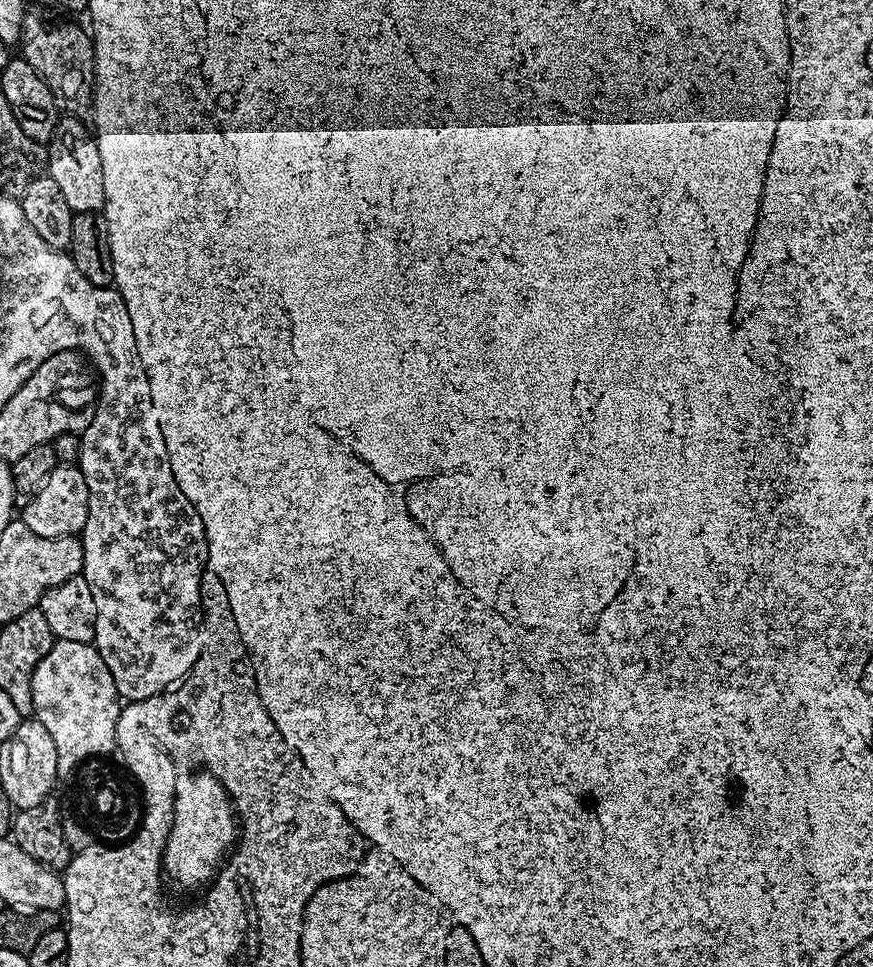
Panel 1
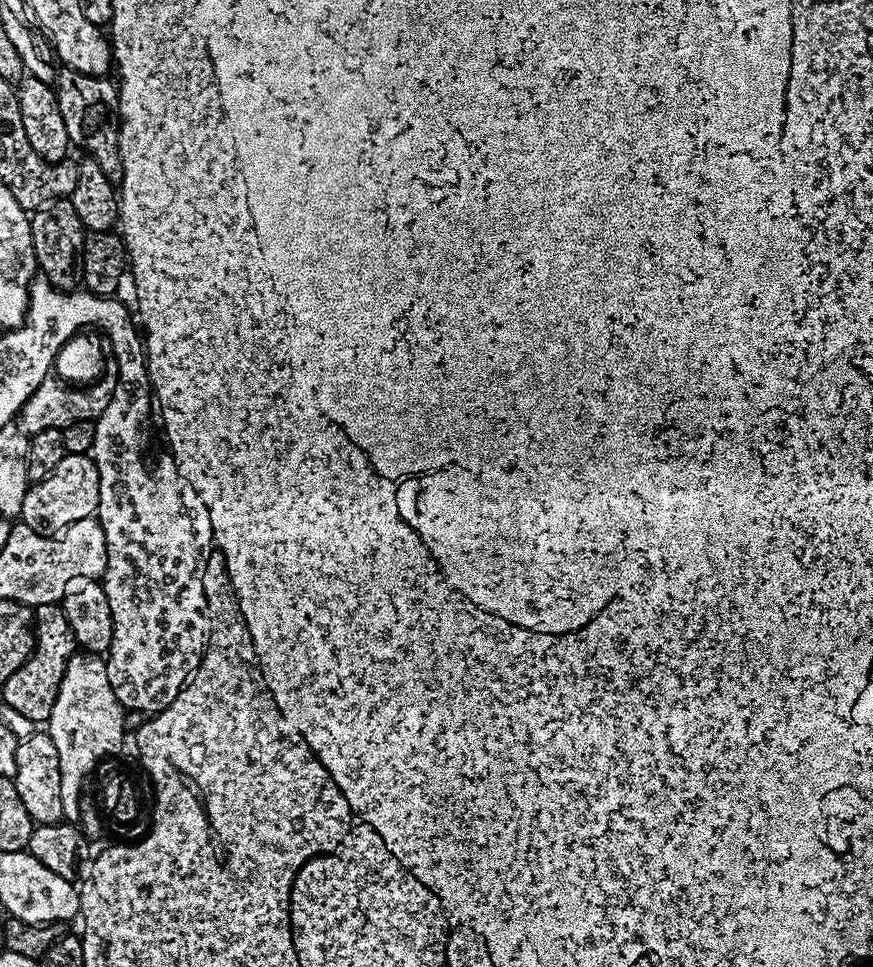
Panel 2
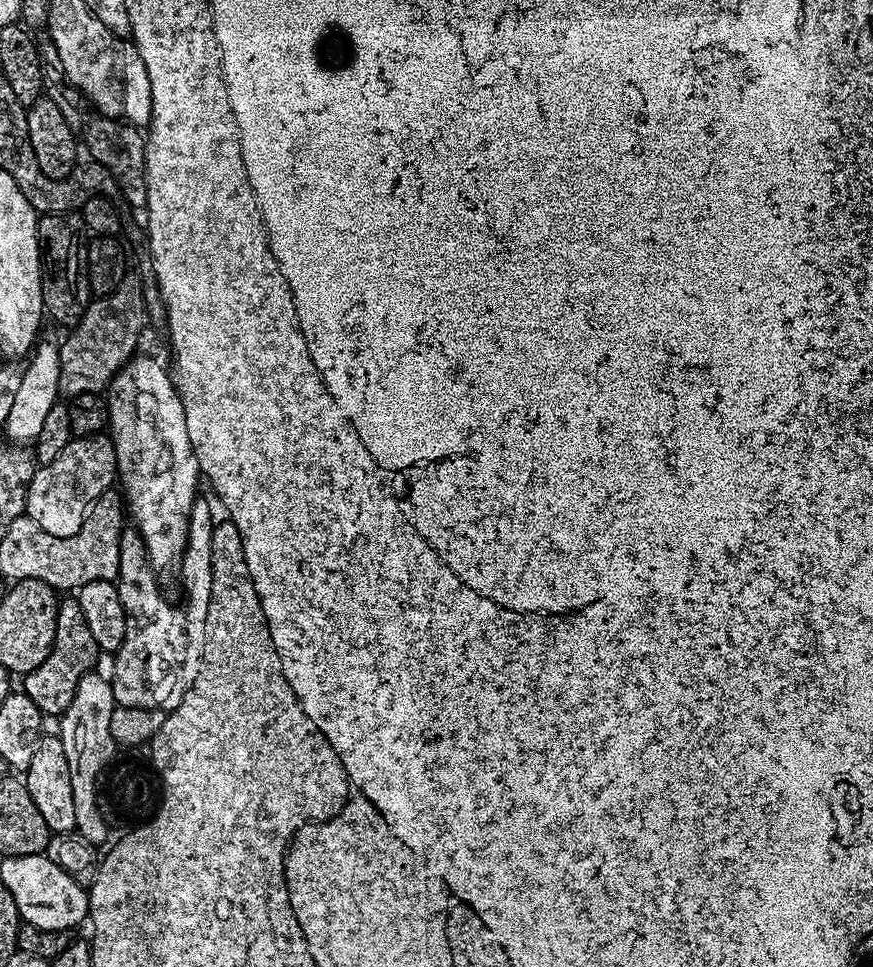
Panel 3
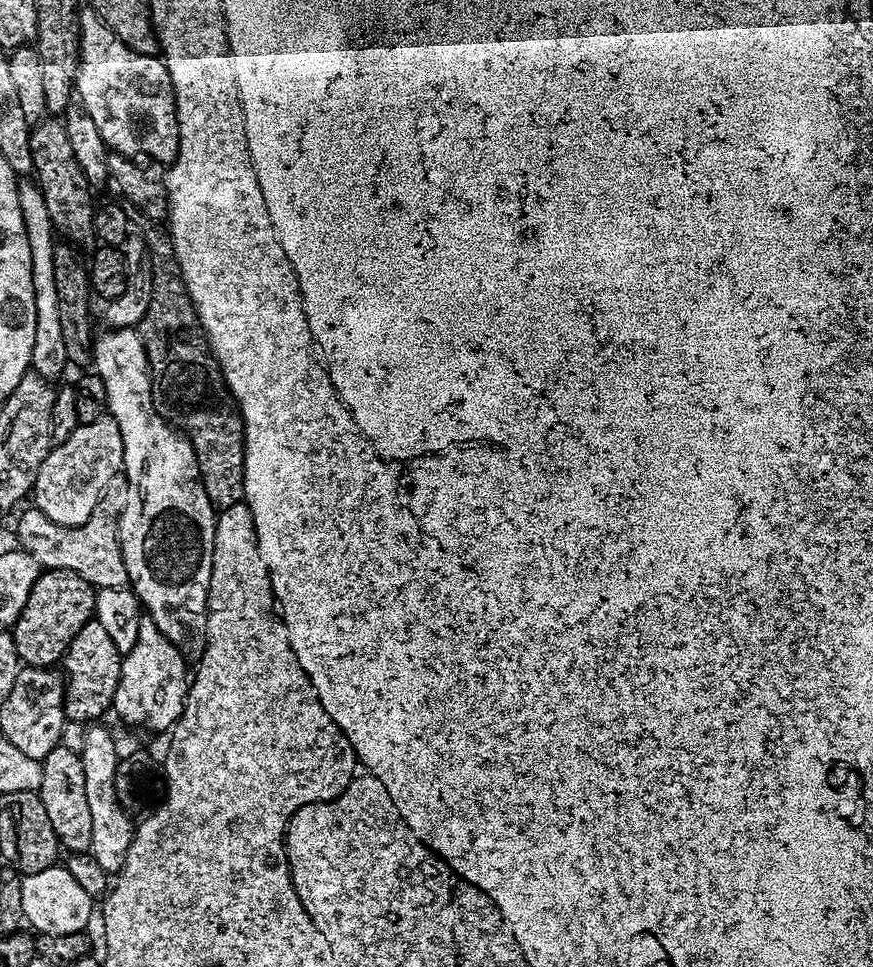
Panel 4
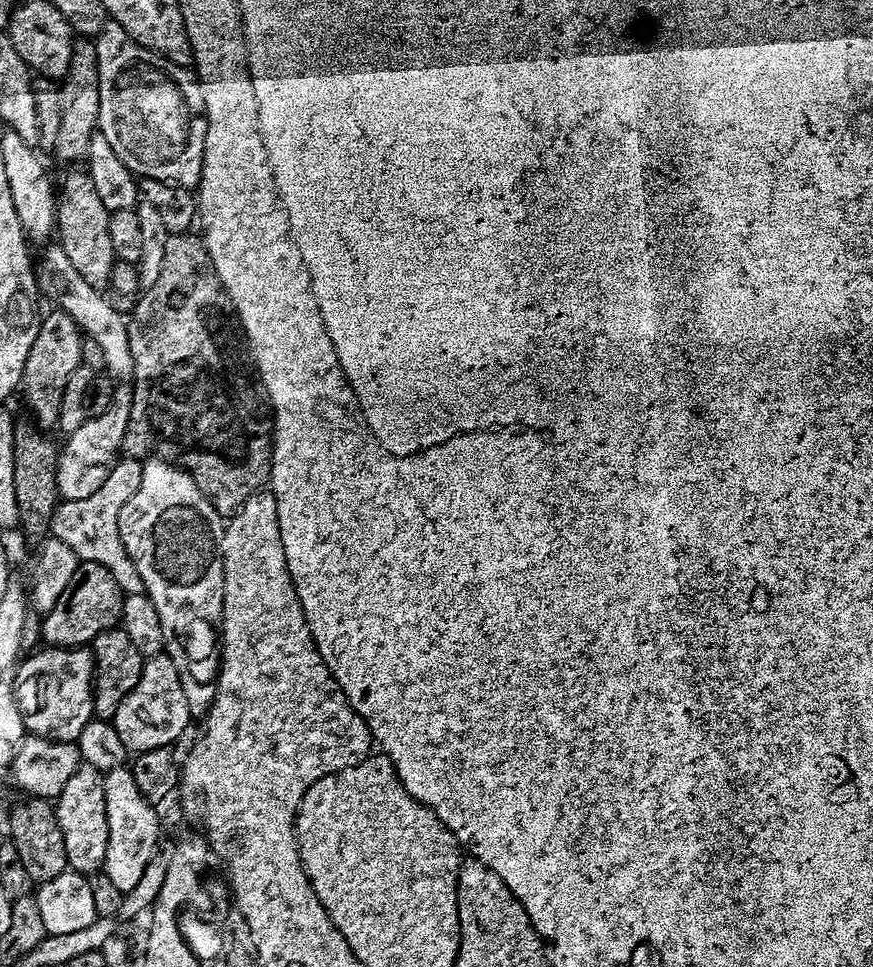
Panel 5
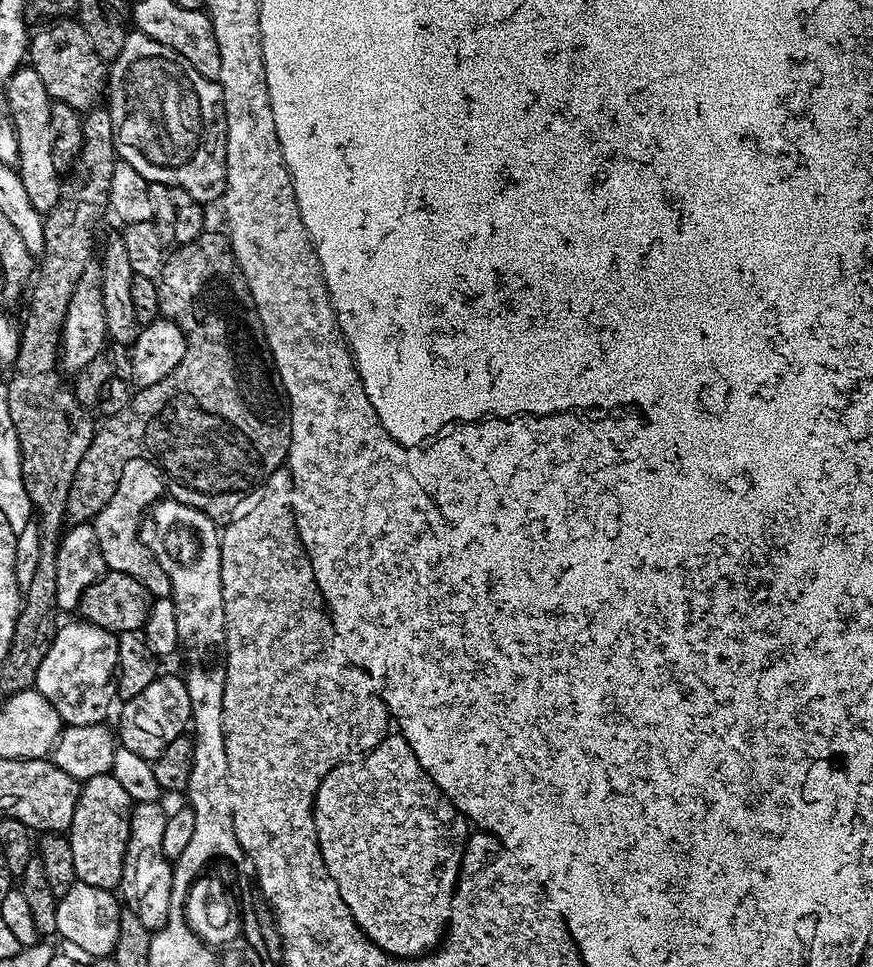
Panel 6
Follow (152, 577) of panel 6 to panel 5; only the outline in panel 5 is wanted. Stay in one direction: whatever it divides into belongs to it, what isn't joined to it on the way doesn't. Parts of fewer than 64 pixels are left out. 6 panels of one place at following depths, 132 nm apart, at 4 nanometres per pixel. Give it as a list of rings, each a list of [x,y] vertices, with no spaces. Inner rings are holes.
[[[117,459],[106,482],[102,482],[102,486],[98,486],[98,490],[94,490],[90,498],[64,500],[57,503],[55,510],[52,511],[51,535],[66,542],[66,546],[70,546],[70,550],[74,550],[74,554],[81,561],[89,560],[106,566],[106,570],[114,574],[120,591],[125,594],[144,592],[142,578],[134,562],[126,554],[122,538],[118,534],[118,518],[122,514],[122,506],[126,506],[126,502],[134,498],[134,490],[138,490],[139,484],[142,483],[143,469],[144,465],[139,459]]]

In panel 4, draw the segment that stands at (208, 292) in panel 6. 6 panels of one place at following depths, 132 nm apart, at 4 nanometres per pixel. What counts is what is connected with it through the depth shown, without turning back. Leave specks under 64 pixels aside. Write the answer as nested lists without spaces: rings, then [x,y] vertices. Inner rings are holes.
[[[148,227],[152,228],[145,230],[142,243],[150,261],[152,299],[148,301],[148,309],[139,322],[138,331],[146,350],[148,368],[152,372],[152,401],[156,413],[177,432],[183,432],[184,437],[192,443],[200,467],[200,481],[204,483],[206,494],[213,506],[223,510],[241,503],[244,494],[244,423],[240,421],[237,405],[224,386],[220,368],[208,350],[208,342],[204,339],[192,299],[184,289],[184,281],[180,278],[180,268],[176,265],[176,255],[172,249],[172,238],[163,227]]]

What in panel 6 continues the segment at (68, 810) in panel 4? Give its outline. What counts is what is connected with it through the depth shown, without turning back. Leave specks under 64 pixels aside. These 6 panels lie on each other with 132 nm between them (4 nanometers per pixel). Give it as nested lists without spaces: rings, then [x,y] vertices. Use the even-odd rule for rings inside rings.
[[[98,774],[83,781],[78,806],[66,837],[74,858],[74,874],[79,883],[109,890],[119,889],[124,869],[124,851],[128,849],[128,830],[133,805],[123,792],[121,783],[111,774]]]

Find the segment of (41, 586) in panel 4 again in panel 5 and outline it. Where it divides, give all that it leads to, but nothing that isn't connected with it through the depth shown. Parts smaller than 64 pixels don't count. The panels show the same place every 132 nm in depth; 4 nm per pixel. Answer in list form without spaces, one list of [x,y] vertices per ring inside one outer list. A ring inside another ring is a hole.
[[[85,560],[77,563],[66,590],[58,594],[58,602],[42,616],[42,640],[54,648],[78,648],[91,645],[100,632],[105,632],[120,624],[125,593],[120,591],[118,582],[106,566]]]

